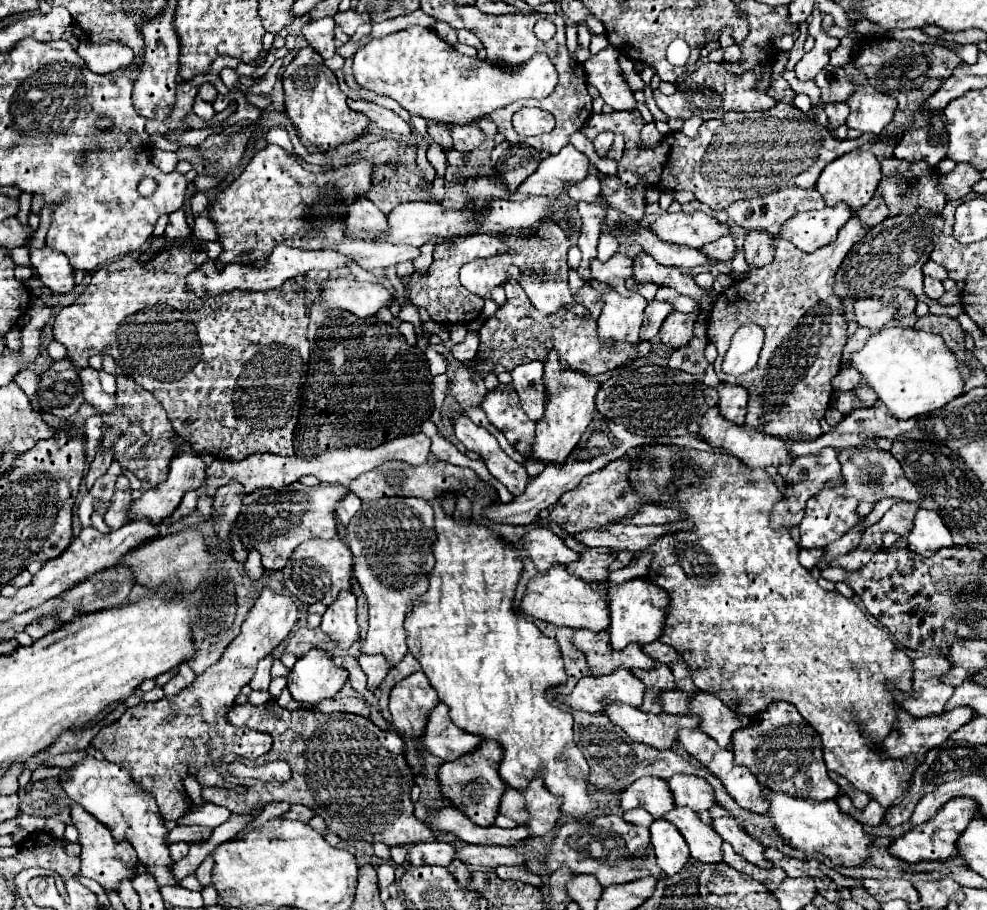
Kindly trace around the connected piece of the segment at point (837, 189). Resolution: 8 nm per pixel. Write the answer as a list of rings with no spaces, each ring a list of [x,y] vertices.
[[[854,149],[850,153],[844,153],[836,161],[828,163],[828,167],[824,167],[824,171],[818,177],[816,189],[820,191],[820,195],[824,197],[828,207],[834,207],[836,203],[842,201],[852,211],[858,211],[858,209],[862,209],[872,199],[880,179],[882,179],[882,175],[880,175],[878,159],[868,149]]]

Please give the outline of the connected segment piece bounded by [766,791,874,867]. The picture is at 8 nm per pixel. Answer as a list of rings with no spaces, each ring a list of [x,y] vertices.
[[[774,791],[766,793],[766,799],[770,801],[770,813],[768,817],[778,827],[784,841],[788,841],[794,849],[800,849],[804,853],[820,851],[834,865],[842,867],[862,867],[868,859],[868,847],[874,843],[874,837],[868,835],[860,823],[856,823],[852,817],[844,817],[836,805],[834,799],[830,801],[812,801],[812,799],[800,799],[790,795],[780,795]]]

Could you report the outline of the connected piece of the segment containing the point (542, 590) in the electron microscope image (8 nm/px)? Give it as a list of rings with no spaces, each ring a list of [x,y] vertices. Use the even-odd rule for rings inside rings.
[[[556,565],[552,567],[552,571],[530,581],[528,591],[522,599],[522,611],[526,615],[532,615],[534,619],[552,625],[562,625],[570,629],[590,629],[594,633],[600,633],[610,625],[606,583],[586,583],[576,575],[568,573],[564,565]]]

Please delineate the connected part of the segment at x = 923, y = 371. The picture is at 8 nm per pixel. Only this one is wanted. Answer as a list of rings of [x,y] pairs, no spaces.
[[[886,327],[872,333],[868,343],[852,355],[852,367],[868,379],[878,399],[898,419],[928,415],[964,395],[964,377],[958,371],[956,355],[946,347],[940,335],[918,329]]]

